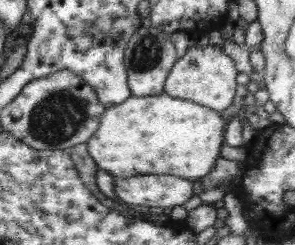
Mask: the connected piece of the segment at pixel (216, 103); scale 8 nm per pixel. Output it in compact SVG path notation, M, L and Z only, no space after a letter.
M194 45L186 50L184 56L175 63L174 69L168 74L165 94L178 99L190 100L212 108L214 111L224 111L232 105L236 91L236 69L230 57L226 57L218 46L201 47Z

